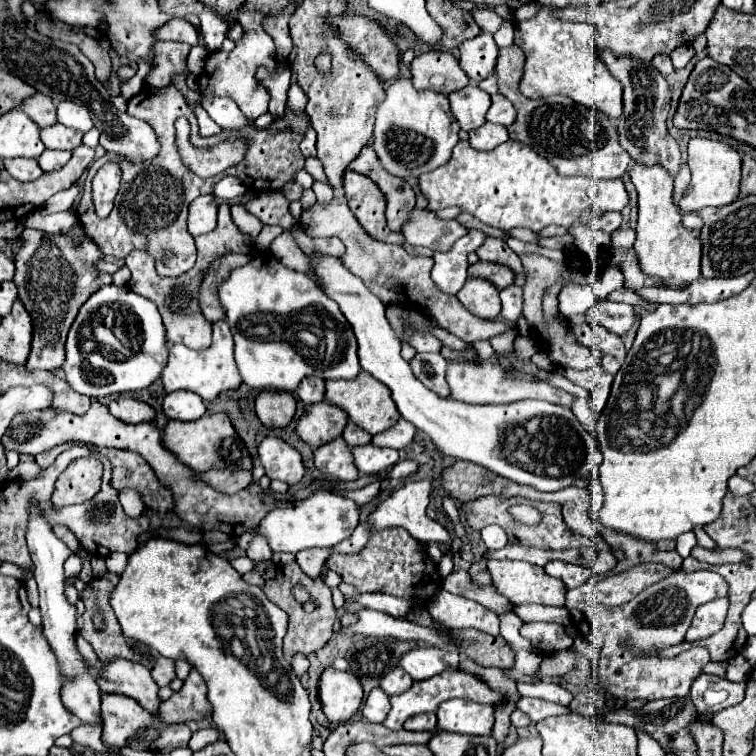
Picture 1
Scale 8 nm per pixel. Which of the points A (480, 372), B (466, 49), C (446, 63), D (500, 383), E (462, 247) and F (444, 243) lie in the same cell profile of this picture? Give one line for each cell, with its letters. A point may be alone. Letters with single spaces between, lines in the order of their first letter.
A D
B
C
E
F

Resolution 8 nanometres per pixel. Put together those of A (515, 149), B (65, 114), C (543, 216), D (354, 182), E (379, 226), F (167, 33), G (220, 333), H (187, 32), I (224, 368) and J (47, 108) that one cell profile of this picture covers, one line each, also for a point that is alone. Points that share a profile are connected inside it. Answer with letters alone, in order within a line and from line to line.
A C
B
D E
F H
G I
J

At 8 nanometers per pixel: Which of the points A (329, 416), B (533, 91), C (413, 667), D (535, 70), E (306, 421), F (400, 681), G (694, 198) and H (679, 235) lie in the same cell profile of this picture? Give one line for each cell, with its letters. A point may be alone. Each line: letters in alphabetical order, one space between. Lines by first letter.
A E
B D
C
F
G
H

